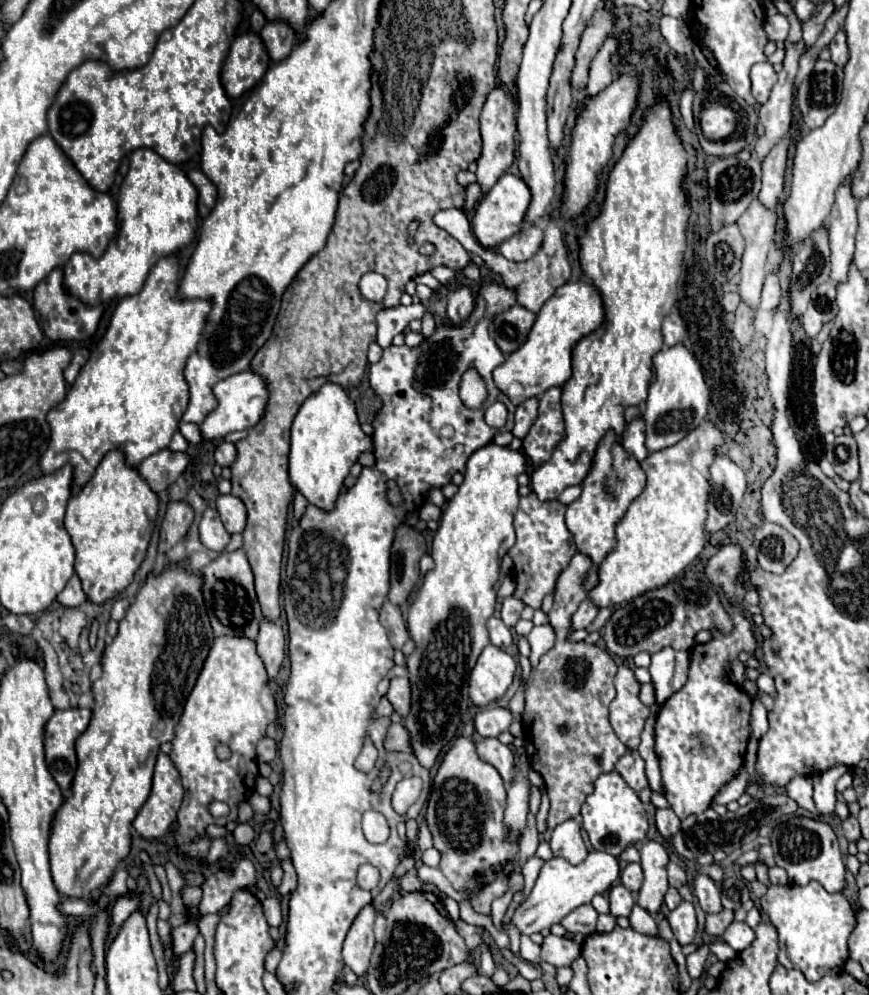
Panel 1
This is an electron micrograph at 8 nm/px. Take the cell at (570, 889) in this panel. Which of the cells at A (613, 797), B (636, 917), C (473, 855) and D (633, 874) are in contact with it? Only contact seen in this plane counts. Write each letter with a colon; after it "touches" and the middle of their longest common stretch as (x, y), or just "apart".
A: touches (606, 852)
B: apart
C: apart
D: touches (620, 872)

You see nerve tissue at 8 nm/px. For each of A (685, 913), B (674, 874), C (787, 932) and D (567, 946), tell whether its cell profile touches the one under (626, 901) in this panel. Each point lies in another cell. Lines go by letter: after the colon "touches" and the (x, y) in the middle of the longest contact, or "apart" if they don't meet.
A: apart
B: apart
C: apart
D: apart

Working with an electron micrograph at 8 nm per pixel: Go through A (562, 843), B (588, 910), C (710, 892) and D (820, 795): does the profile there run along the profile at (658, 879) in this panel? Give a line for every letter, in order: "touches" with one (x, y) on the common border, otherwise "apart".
A: apart
B: apart
C: apart
D: apart

